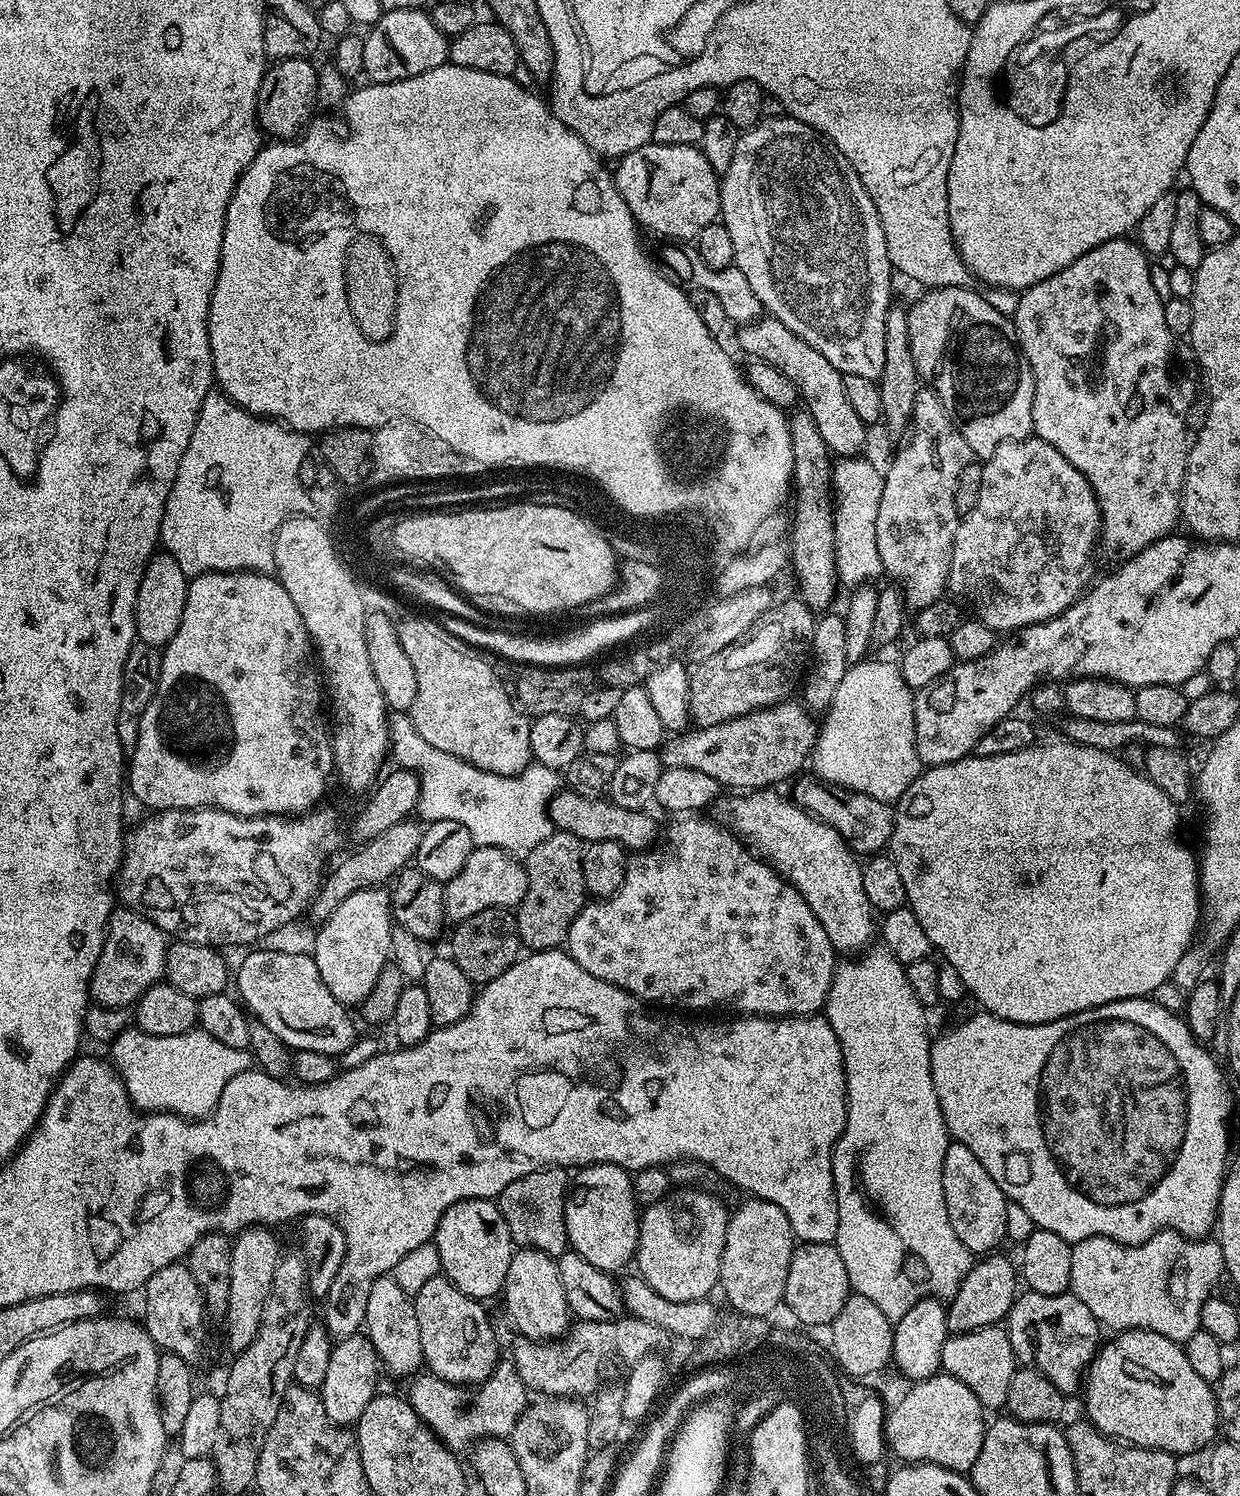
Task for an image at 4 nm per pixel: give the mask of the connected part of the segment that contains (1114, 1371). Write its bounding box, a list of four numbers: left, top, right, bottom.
[1086,1330,1220,1458]

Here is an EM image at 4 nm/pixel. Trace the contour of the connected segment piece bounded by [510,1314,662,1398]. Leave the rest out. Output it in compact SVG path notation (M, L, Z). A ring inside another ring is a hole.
M621 1314L615 1320L576 1320L567 1329L567 1336L568 1344L564 1338L516 1338L513 1342L510 1362L529 1393L543 1394L545 1397L591 1397L601 1383L600 1367L607 1356L620 1355L624 1360L637 1362L649 1355L655 1349L652 1347L662 1339L658 1326L627 1314Z

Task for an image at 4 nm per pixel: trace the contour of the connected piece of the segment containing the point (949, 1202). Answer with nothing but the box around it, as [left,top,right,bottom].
[942,1143,1009,1254]

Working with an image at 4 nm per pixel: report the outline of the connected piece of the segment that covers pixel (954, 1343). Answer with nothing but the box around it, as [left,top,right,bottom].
[940,1326,1018,1410]

